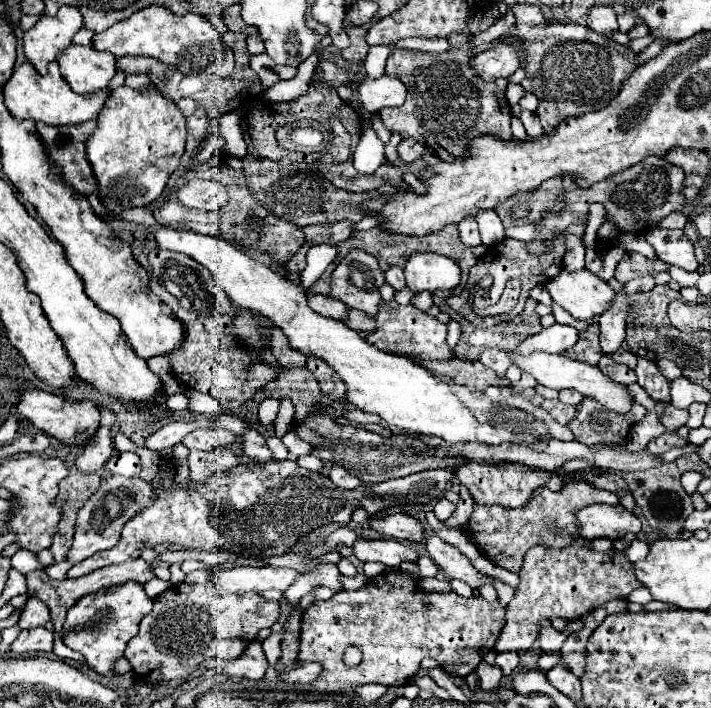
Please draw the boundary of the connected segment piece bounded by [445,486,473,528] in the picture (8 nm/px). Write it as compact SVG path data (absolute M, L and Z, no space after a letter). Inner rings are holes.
M461 486L461 494L459 494L459 496L461 496L461 498L459 498L459 502L457 502L457 508L455 508L453 516L445 520L445 526L447 526L447 528L463 528L463 526L467 524L469 516L471 516L473 498L471 498L469 490Z

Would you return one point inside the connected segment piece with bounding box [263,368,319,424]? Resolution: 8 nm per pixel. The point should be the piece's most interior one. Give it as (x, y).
(299, 386)

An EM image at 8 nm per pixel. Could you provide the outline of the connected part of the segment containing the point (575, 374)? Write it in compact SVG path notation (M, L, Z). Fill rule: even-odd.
M509 352L513 364L517 368L521 368L523 372L531 374L539 384L547 386L547 388L553 388L553 390L577 390L579 394L583 396L589 396L589 398L595 398L599 404L603 404L605 408L609 410L615 410L617 414L627 414L633 406L633 394L627 390L625 384L617 384L613 382L609 376L605 376L597 366L589 366L585 362L577 362L577 360L571 360L563 354L543 354L543 352L535 352L527 358L519 358L519 354L513 354Z

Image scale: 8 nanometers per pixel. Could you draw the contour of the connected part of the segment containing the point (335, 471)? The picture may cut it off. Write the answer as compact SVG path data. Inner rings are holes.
M333 464L333 466L331 466L329 478L331 478L337 486L341 486L341 488L345 488L345 490L355 488L357 484L361 484L361 480L359 480L357 476L351 476L351 474L349 474L343 466L339 466L339 464Z

